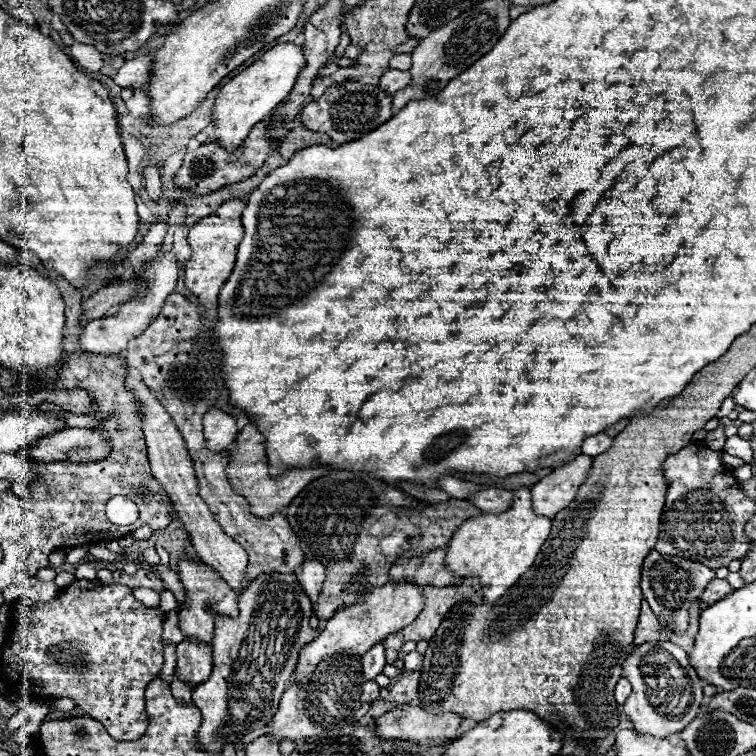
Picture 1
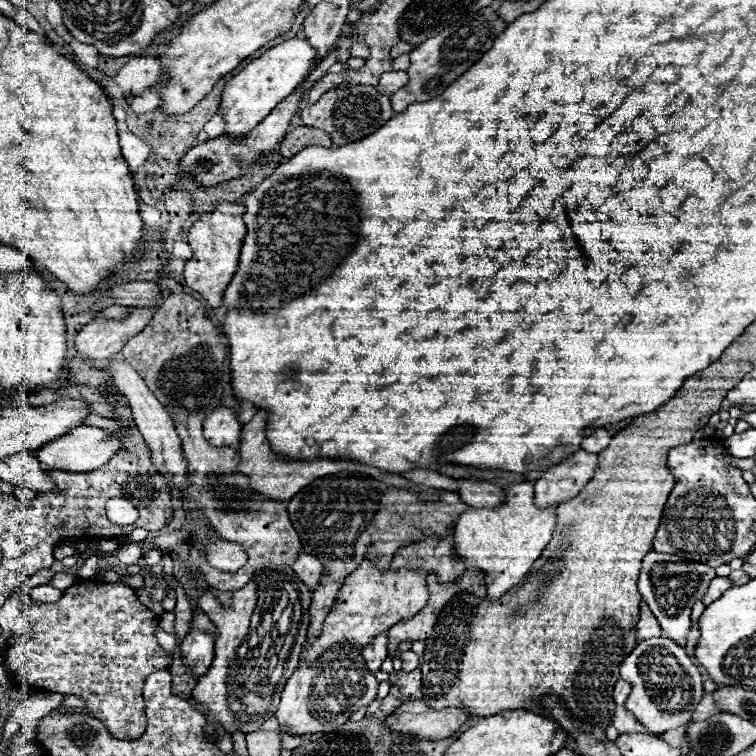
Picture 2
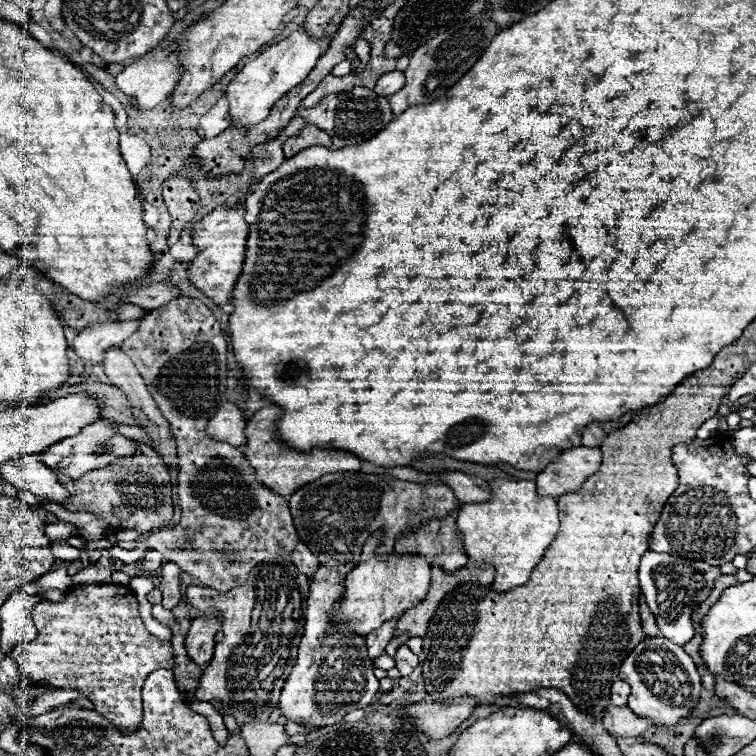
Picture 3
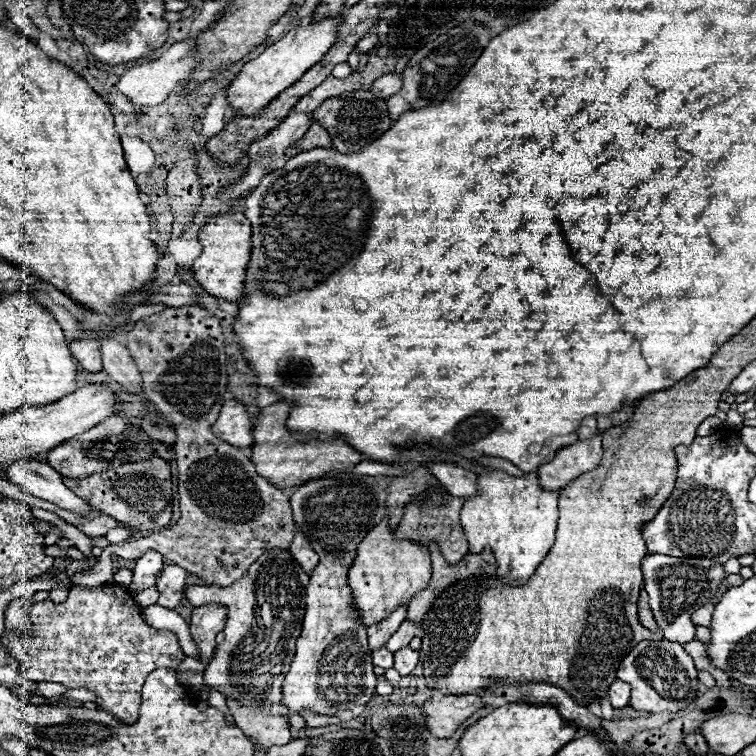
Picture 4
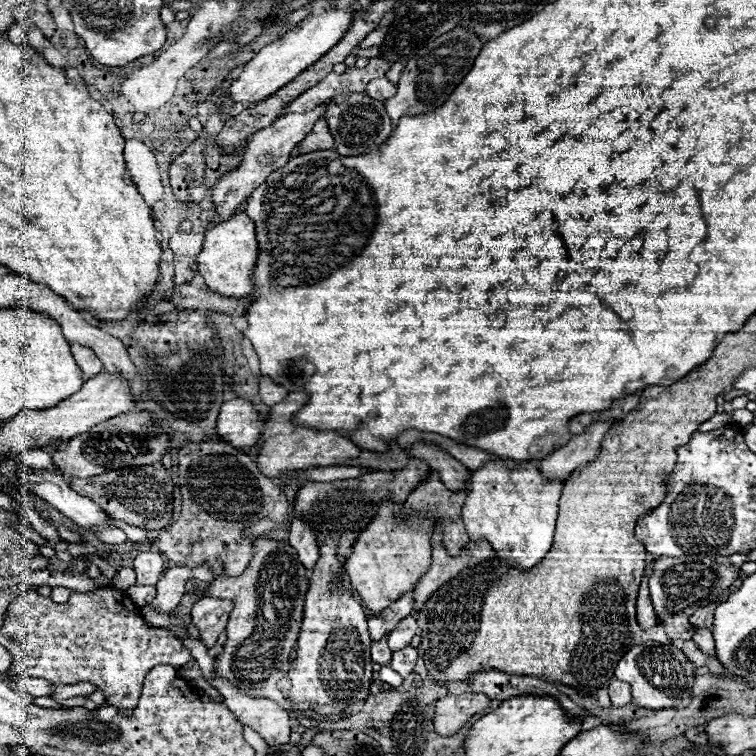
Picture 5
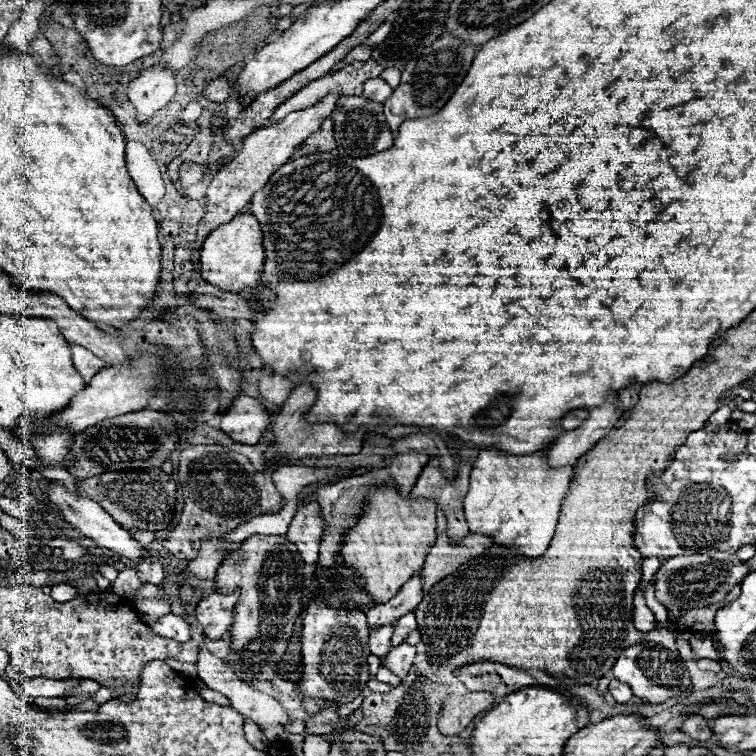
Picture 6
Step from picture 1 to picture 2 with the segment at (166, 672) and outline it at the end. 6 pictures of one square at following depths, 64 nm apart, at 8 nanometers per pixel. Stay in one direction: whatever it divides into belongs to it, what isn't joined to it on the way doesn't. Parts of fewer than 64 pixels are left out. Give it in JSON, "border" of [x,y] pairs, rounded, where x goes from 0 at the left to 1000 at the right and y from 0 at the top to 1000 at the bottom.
{"border":[[[206,828],[206,844],[209,844],[209,849],[212,849],[212,854],[222,862],[222,868],[228,868],[230,865],[230,860],[233,860],[233,844],[230,841],[225,841],[225,839],[220,839],[214,831],[209,831]]]}

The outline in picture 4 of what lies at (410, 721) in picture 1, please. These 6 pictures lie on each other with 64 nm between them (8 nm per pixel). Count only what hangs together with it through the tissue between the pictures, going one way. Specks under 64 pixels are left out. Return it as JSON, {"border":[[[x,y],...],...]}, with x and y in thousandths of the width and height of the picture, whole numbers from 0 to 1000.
{"border":[[[611,918],[611,921],[582,921],[561,929],[563,960],[577,976],[595,976],[603,963],[619,952],[630,939],[640,934],[638,921]]]}

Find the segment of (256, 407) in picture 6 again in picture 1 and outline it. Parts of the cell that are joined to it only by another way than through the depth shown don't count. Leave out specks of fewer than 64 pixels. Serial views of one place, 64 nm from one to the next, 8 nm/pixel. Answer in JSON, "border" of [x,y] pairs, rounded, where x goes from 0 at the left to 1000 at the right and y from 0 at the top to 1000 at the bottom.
{"border":[[[296,545],[270,548],[270,579],[275,595],[302,595],[315,574],[312,553]]]}

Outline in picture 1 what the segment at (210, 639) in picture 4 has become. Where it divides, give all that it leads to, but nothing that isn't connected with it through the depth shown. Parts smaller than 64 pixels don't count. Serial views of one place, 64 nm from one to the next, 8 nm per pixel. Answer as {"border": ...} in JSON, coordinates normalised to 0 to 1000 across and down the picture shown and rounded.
{"border":[[[243,847],[233,854],[233,894],[254,910],[272,902],[280,886],[280,860],[278,852],[265,854],[259,847]]]}

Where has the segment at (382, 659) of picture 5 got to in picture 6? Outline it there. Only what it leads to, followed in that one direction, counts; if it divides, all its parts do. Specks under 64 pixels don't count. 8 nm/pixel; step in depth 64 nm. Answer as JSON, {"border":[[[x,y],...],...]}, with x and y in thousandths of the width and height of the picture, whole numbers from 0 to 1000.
{"border":[[[508,828],[497,836],[489,833],[489,844],[487,844],[487,852],[489,852],[489,862],[505,873],[505,868],[516,860],[516,844],[519,844],[519,836],[521,836],[521,828]]]}

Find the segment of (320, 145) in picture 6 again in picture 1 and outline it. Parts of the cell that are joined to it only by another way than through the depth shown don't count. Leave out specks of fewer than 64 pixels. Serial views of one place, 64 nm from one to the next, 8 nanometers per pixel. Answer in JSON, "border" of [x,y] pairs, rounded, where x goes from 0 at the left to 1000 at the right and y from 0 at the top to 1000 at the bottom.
{"border":[[[389,169],[381,175],[381,180],[370,188],[370,196],[368,201],[373,204],[376,212],[386,209],[386,204],[392,204],[394,198],[402,198],[407,193],[415,193],[415,190],[431,190],[431,193],[444,193],[431,177],[423,177],[423,175],[413,175],[413,172],[405,172],[405,169]]]}

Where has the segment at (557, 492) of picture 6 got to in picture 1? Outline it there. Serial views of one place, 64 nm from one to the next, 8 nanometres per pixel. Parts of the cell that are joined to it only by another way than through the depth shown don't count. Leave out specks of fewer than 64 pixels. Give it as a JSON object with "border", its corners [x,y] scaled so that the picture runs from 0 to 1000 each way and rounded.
{"border":[[[701,646],[680,648],[680,664],[672,677],[643,680],[616,688],[590,728],[590,749],[606,765],[630,762],[640,780],[640,796],[651,796],[669,786],[693,757],[706,746],[714,722],[728,706],[728,685],[712,683],[701,669]]]}

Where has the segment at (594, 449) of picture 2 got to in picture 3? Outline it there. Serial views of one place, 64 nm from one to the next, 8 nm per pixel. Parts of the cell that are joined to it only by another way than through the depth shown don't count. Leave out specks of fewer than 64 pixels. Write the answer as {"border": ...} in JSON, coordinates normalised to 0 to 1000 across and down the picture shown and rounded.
{"border":[[[783,558],[783,561],[775,563],[775,569],[772,569],[772,574],[770,574],[770,590],[775,590],[775,593],[796,590],[799,579],[802,579],[802,571],[794,566],[791,558]]]}

